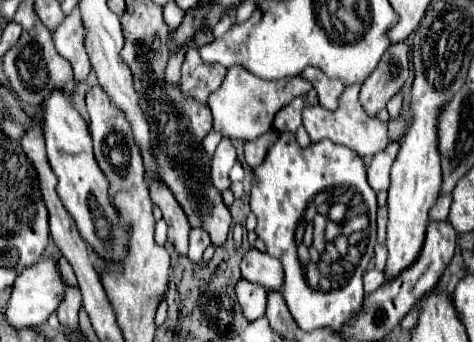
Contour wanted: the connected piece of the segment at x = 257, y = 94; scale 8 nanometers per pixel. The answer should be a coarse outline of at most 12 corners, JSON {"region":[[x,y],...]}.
{"region":[[231,66],[207,102],[213,128],[235,140],[271,130],[311,82],[265,82]]}

